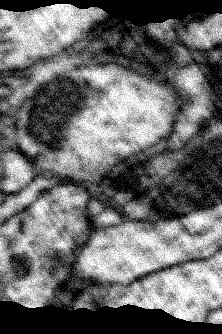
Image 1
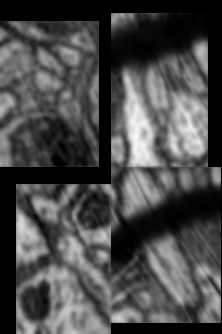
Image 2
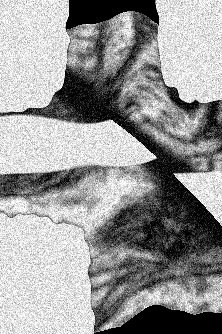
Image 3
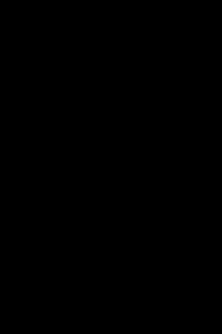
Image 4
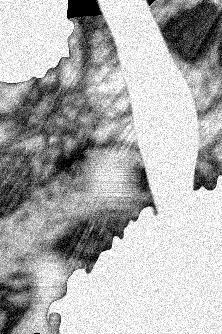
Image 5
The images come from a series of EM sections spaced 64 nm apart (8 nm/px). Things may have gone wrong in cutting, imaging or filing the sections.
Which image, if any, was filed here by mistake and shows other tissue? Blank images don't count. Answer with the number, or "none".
none

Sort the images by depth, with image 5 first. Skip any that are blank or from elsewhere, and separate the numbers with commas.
5, 3, 2, 1

